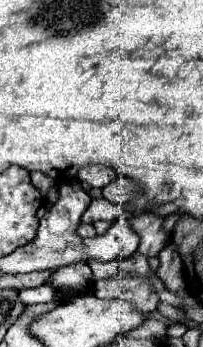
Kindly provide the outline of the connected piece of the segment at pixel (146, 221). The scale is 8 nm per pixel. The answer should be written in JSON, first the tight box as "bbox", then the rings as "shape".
{"bbox":[128,212,168,256],"shape":[[[144,212],[144,214],[132,216],[128,222],[140,236],[138,252],[144,256],[158,256],[166,244],[166,238],[168,238],[168,234],[162,230],[164,220],[160,216]]]}

